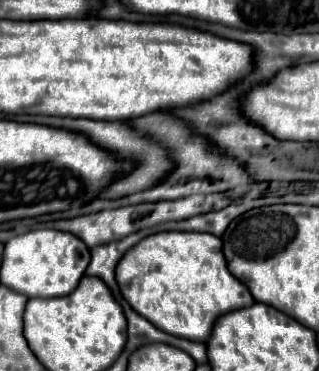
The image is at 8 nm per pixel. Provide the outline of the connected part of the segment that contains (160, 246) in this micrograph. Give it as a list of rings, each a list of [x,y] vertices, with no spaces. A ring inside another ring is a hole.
[[[159,232],[143,238],[121,258],[117,282],[135,312],[159,330],[193,342],[207,342],[219,316],[255,304],[247,286],[229,274],[221,238],[207,232]]]

